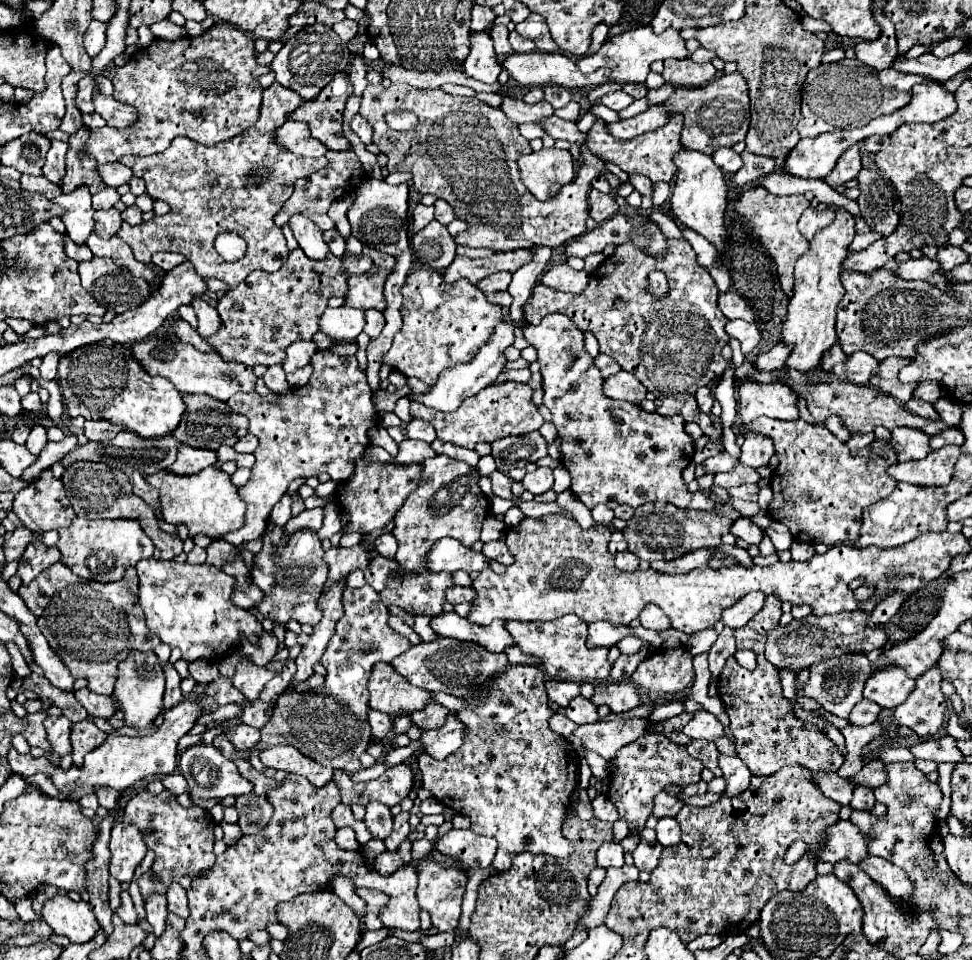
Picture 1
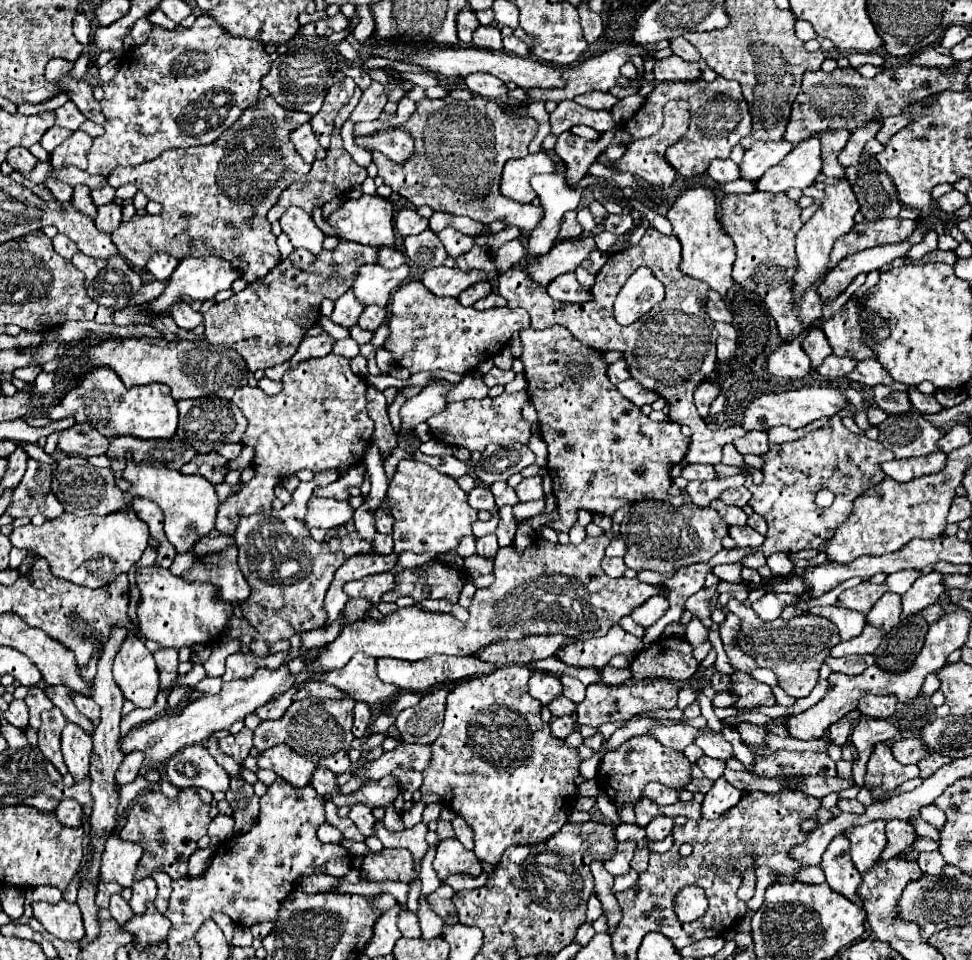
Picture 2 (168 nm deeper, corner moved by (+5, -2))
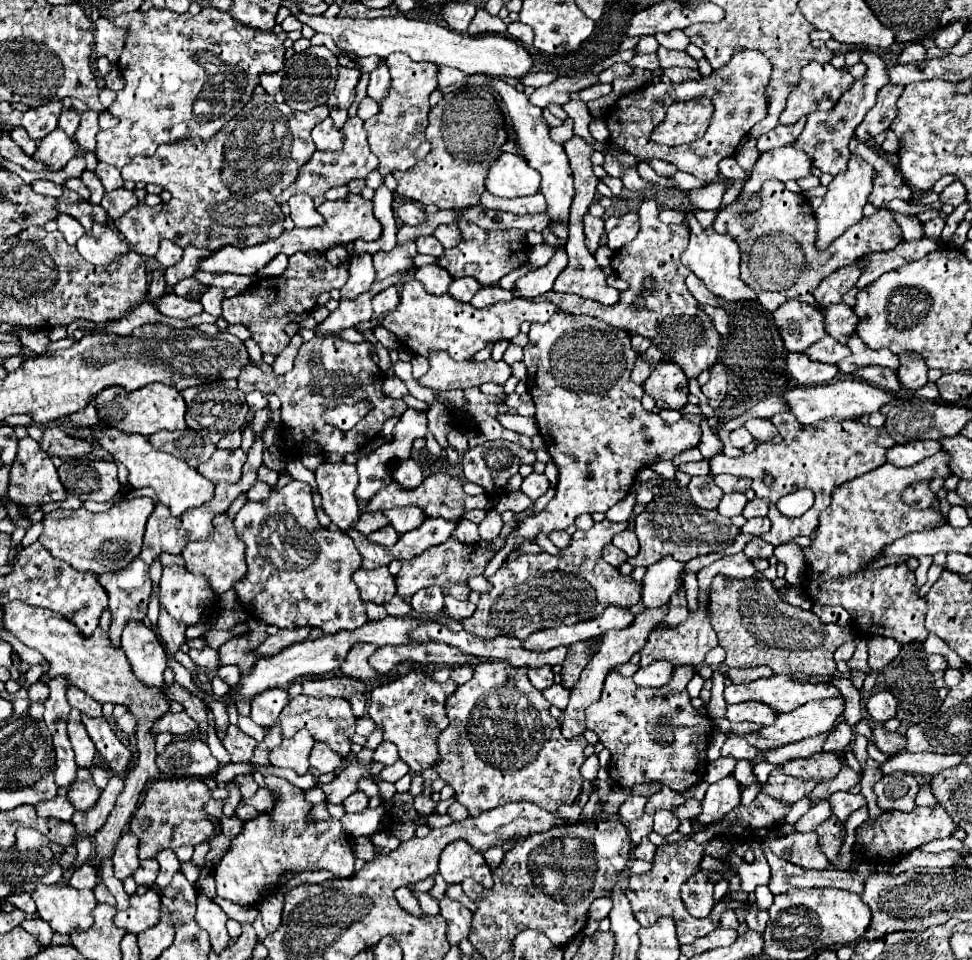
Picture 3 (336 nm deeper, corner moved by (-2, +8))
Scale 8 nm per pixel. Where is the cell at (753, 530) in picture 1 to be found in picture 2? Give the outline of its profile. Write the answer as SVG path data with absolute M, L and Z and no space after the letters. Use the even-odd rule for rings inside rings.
M731 526L729 536L737 542L737 546L751 546L757 548L763 544L763 536L749 530L749 526Z

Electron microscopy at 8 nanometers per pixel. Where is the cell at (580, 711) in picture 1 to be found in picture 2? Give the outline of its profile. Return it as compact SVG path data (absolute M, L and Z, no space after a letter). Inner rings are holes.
M557 696L553 702L549 702L547 708L549 708L551 714L557 718L557 716L571 716L573 710L577 708L577 704L571 702L571 700L565 698L565 696Z

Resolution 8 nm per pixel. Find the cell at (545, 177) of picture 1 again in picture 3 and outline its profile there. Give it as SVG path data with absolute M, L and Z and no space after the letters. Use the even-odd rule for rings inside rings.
M502 154L488 172L488 192L514 198L540 192L540 172L528 166L520 154Z

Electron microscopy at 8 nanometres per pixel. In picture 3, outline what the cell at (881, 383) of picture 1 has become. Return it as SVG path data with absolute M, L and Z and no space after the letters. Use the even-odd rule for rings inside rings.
M852 336L848 340L848 348L852 350L852 356L844 358L838 364L838 368L846 374L854 374L856 370L866 368L866 366L886 366L886 368L892 368L892 370L900 368L900 360L892 352L888 352L886 348L872 350L858 336Z

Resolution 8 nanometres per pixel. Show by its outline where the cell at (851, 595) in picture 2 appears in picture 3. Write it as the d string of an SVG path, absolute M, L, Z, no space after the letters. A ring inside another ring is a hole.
M942 450L910 468L896 468L886 462L874 472L868 472L836 488L836 492L832 492L832 504L820 514L820 526L812 546L804 548L806 578L802 580L802 590L806 596L814 604L842 606L854 622L854 632L862 636L890 636L900 644L914 640L924 642L928 636L924 628L926 604L914 586L914 572L905 564L866 571L866 564L896 538L946 524L946 518L938 506L930 506L926 510L912 508L902 500L902 492L916 482L952 476L950 460L952 454Z

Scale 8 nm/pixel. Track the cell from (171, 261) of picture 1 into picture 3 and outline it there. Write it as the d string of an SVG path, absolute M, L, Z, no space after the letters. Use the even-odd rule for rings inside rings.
M162 240L160 242L160 250L156 254L156 260L162 264L162 268L174 266L176 262L180 262L180 256L182 256L182 248L180 246L176 246L170 240Z

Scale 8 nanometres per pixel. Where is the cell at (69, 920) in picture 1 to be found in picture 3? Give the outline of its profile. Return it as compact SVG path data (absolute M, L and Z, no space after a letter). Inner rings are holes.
M68 884L38 886L32 892L40 918L50 922L58 934L70 934L72 930L88 930L94 922L92 910L96 898L92 890L74 890Z

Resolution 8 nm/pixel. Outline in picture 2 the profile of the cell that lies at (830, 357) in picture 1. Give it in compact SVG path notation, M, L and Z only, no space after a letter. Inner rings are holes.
M811 328L807 332L807 336L803 338L803 342L801 342L801 348L811 358L813 368L821 366L821 362L831 354L831 346L829 346L829 342L827 342L821 328Z

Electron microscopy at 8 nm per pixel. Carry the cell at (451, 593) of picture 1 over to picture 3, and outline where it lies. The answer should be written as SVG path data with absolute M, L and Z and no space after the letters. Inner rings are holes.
M446 596L444 598L444 610L446 610L446 614L450 614L454 618L468 618L476 610L476 606L468 600L456 600L452 596Z

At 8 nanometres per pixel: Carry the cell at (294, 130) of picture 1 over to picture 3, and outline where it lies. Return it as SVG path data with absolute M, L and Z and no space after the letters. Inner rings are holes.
M326 118L312 130L312 140L316 144L316 150L340 150L342 148L342 136L332 126L332 120Z

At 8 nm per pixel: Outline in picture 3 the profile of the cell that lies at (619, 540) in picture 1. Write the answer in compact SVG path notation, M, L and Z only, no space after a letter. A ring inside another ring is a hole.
M624 530L624 532L616 534L612 544L616 548L624 550L628 556L636 556L636 552L638 552L638 538L636 538L636 534L632 530Z

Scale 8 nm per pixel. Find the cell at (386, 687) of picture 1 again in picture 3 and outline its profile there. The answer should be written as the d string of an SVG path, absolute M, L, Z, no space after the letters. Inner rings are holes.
M356 644L356 648L348 652L348 660L344 660L344 664L340 666L342 674L362 682L374 680L378 672L368 664L368 658L374 654L374 650L376 650L374 644Z

